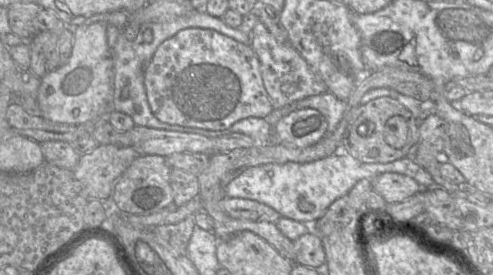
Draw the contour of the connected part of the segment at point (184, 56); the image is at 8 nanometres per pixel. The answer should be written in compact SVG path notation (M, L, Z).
M186 28L163 41L145 67L144 85L153 115L172 125L218 131L244 118L266 118L274 109L252 47L208 28Z

